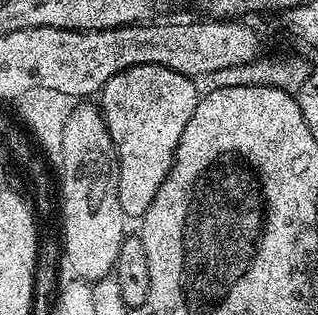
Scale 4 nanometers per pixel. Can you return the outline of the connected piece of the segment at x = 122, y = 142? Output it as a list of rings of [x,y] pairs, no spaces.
[[[146,64],[116,73],[101,89],[100,110],[106,118],[106,128],[118,154],[118,196],[120,209],[127,220],[141,220],[148,205],[152,205],[156,193],[160,193],[160,185],[164,185],[172,169],[180,137],[184,137],[184,125],[192,121],[192,113],[196,113],[196,105],[200,98],[200,90],[198,91],[194,83],[197,82],[189,75],[181,75],[160,65]]]

